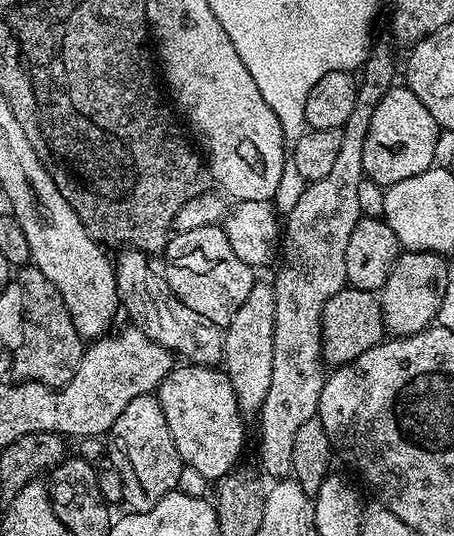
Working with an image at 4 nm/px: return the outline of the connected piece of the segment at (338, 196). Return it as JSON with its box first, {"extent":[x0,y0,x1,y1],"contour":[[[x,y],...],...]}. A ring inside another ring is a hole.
{"extent":[258,44,396,479],"contour":[[[373,44],[370,56],[362,66],[362,74],[358,81],[354,112],[346,119],[340,130],[342,143],[335,162],[327,175],[317,181],[307,182],[294,207],[287,213],[282,225],[282,251],[280,270],[270,284],[276,290],[276,318],[274,319],[274,371],[270,375],[270,391],[266,391],[266,399],[258,414],[260,421],[260,465],[272,476],[272,479],[284,479],[292,472],[294,459],[294,435],[298,435],[298,427],[310,418],[317,416],[316,408],[322,395],[326,362],[320,352],[322,340],[322,318],[324,308],[331,297],[345,288],[346,275],[346,243],[350,243],[350,231],[361,219],[358,207],[358,183],[366,180],[362,167],[362,143],[366,139],[366,131],[370,127],[370,115],[374,115],[374,107],[393,88],[396,77],[396,61],[386,46]]]}

